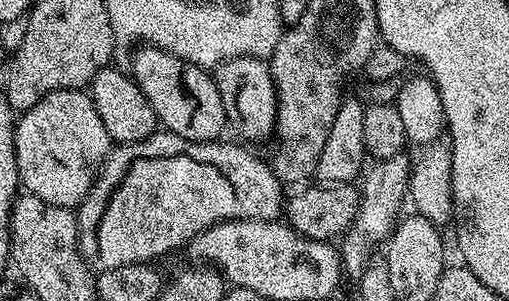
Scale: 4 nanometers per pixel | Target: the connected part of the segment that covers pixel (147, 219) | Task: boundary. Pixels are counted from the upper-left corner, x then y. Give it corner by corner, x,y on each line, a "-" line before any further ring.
158,132
142,142
118,145
106,158
105,165
89,197
85,199
79,210
79,249
81,257
89,263
90,267
96,268
98,271
123,268
127,264
135,264
136,262
152,263
157,260
153,258
159,257
160,254
169,254
172,250
179,249
181,245
182,249
186,244
192,242
198,234
202,234
204,230
210,230
213,226
218,226
221,222
271,222
280,219
283,214
283,197
281,198
283,183
274,172
272,165
268,161
260,162
251,151
244,150
243,147
236,146
233,142
225,141
196,142
195,140
187,140
178,134

